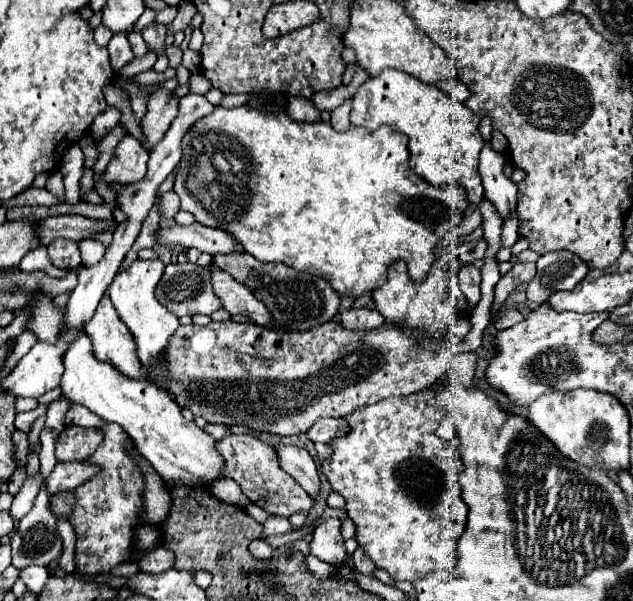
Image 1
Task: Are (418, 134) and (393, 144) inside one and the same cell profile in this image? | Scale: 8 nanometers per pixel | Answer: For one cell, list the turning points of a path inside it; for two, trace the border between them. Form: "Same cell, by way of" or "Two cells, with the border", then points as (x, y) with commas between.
Two cells, with the border (359, 126), (370, 131), (378, 130), (383, 126), (389, 126), (391, 130), (404, 134), (408, 138), (410, 171), (419, 177)

